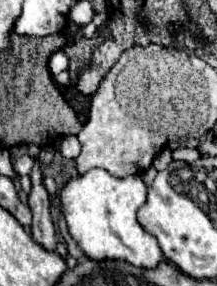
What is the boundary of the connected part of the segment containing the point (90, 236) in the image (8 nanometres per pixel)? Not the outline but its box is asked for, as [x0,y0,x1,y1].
[59,168,161,268]

